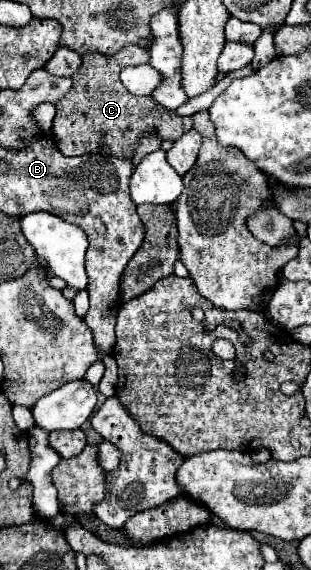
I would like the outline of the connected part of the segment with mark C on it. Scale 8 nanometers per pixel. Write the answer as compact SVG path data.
M129 45L123 51L119 51L115 57L105 57L101 53L85 53L83 55L83 63L79 67L79 71L71 77L73 79L73 87L69 89L69 93L57 101L57 115L53 119L53 139L57 149L63 155L85 155L85 153L101 153L101 155L113 155L113 157L125 157L125 159L133 159L139 139L145 137L147 133L155 133L157 137L164 140L177 140L183 133L186 133L193 127L192 116L179 116L177 111L171 111L167 107L161 107L159 103L153 103L153 97L135 97L129 95L129 91L125 91L123 83L119 81L119 71L123 65L142 64L142 58L148 58L148 51L138 45Z

